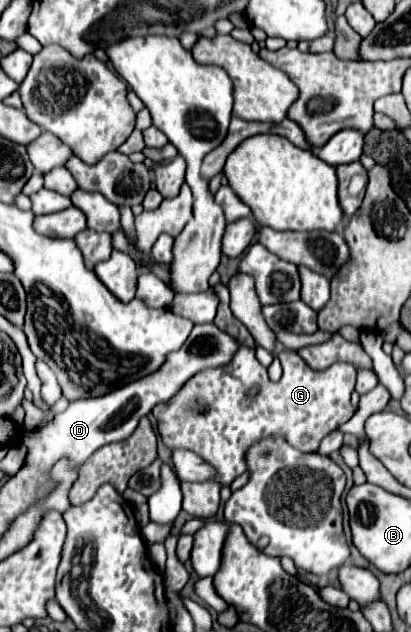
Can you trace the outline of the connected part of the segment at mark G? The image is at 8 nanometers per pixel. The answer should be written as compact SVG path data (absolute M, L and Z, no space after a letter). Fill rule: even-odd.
M240 347L230 365L196 373L178 395L152 409L162 443L168 449L190 449L218 469L216 481L188 483L182 487L182 507L192 517L210 519L216 515L220 485L230 485L246 471L246 453L252 443L282 435L284 441L296 443L296 447L304 451L308 433L330 433L354 415L350 395L356 383L356 369L352 365L334 363L326 371L312 371L296 351L282 351L282 367L282 379L272 383L266 369L254 357L254 349ZM252 387L260 387L260 393L248 395Z

